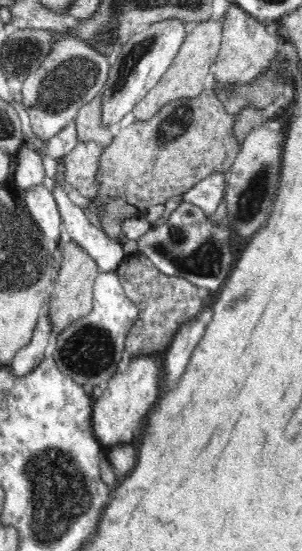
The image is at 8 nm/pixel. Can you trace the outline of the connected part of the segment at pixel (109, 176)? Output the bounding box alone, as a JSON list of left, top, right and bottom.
[85,86,241,244]

